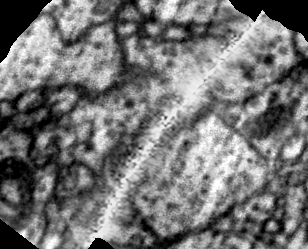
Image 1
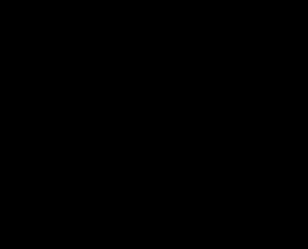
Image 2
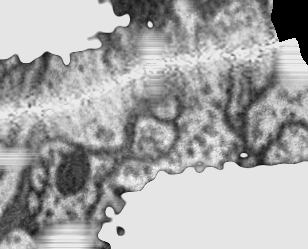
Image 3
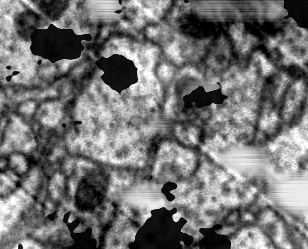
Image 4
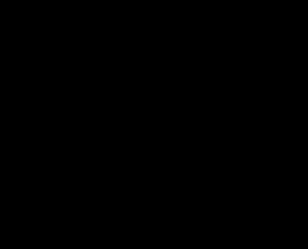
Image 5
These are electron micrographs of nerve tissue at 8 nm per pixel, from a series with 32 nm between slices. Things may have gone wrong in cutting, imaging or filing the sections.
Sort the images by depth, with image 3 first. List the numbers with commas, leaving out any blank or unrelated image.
3, 4, 1

